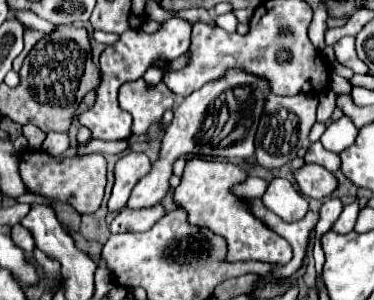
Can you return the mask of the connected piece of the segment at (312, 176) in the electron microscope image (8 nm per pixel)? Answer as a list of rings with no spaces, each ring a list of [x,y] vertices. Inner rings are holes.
[[[304,164],[302,168],[294,170],[294,180],[300,192],[308,198],[326,198],[336,190],[336,178],[332,172],[318,164]]]

